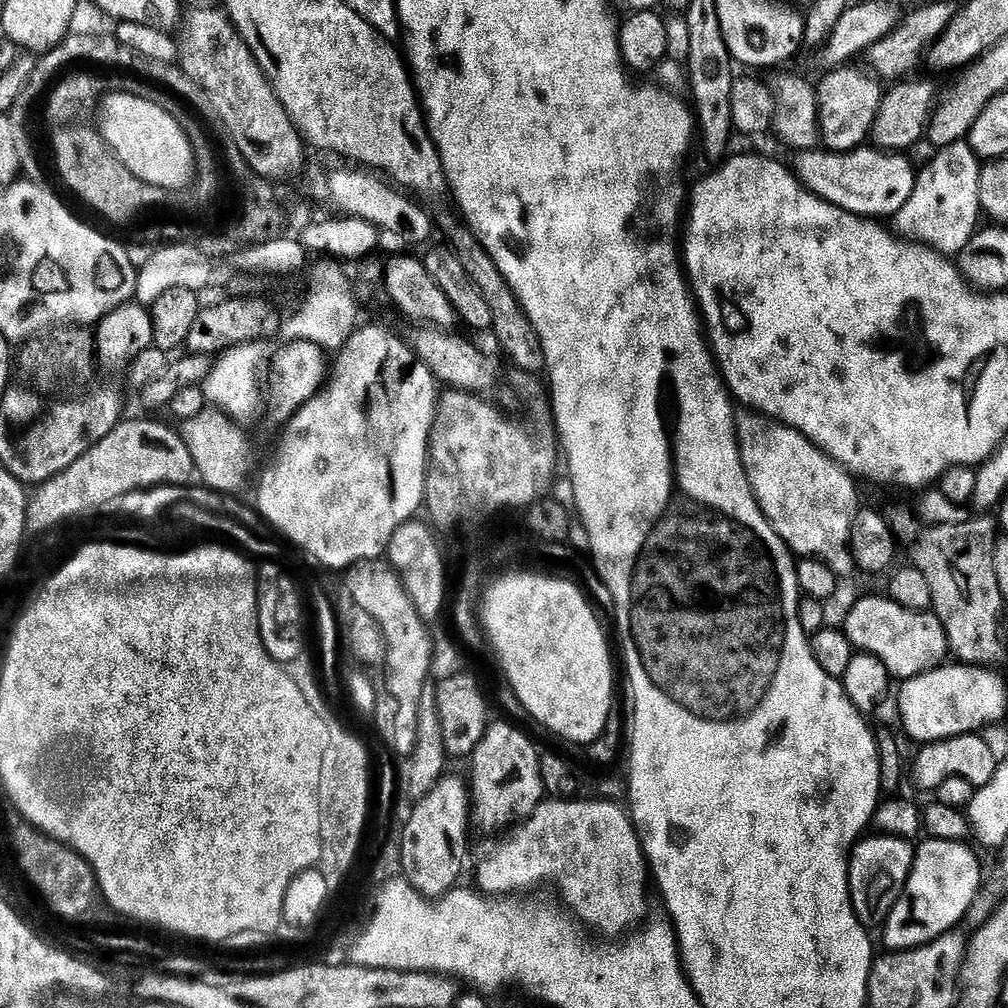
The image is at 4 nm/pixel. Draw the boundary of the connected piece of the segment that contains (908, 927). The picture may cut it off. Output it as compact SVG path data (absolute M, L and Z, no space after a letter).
M931 838L925 841L921 848L915 849L912 873L908 875L904 893L882 925L885 949L893 952L920 948L953 931L963 921L970 902L974 902L982 887L980 860L967 848L967 843Z

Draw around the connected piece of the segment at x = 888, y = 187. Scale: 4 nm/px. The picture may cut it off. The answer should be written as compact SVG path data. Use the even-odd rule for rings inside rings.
M861 146L852 152L827 150L797 151L794 175L809 192L856 216L869 218L895 217L906 206L918 175L911 160L904 154Z

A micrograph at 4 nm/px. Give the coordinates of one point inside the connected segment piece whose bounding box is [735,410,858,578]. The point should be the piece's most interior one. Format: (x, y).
(810, 500)

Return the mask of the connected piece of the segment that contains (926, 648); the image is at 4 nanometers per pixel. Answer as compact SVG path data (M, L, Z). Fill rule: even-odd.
M884 594L858 601L849 610L842 630L850 638L853 649L882 658L882 666L900 682L941 667L950 656L946 630L935 612L906 610Z

